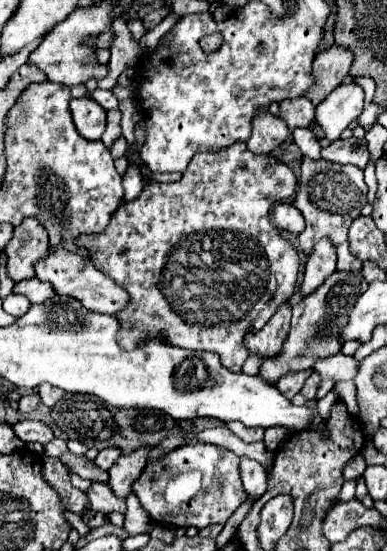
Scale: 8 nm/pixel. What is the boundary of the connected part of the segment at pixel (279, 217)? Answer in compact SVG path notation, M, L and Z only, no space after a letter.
M278 203L274 207L274 225L278 229L298 235L304 231L304 217L300 215L300 211L296 211L292 203Z

